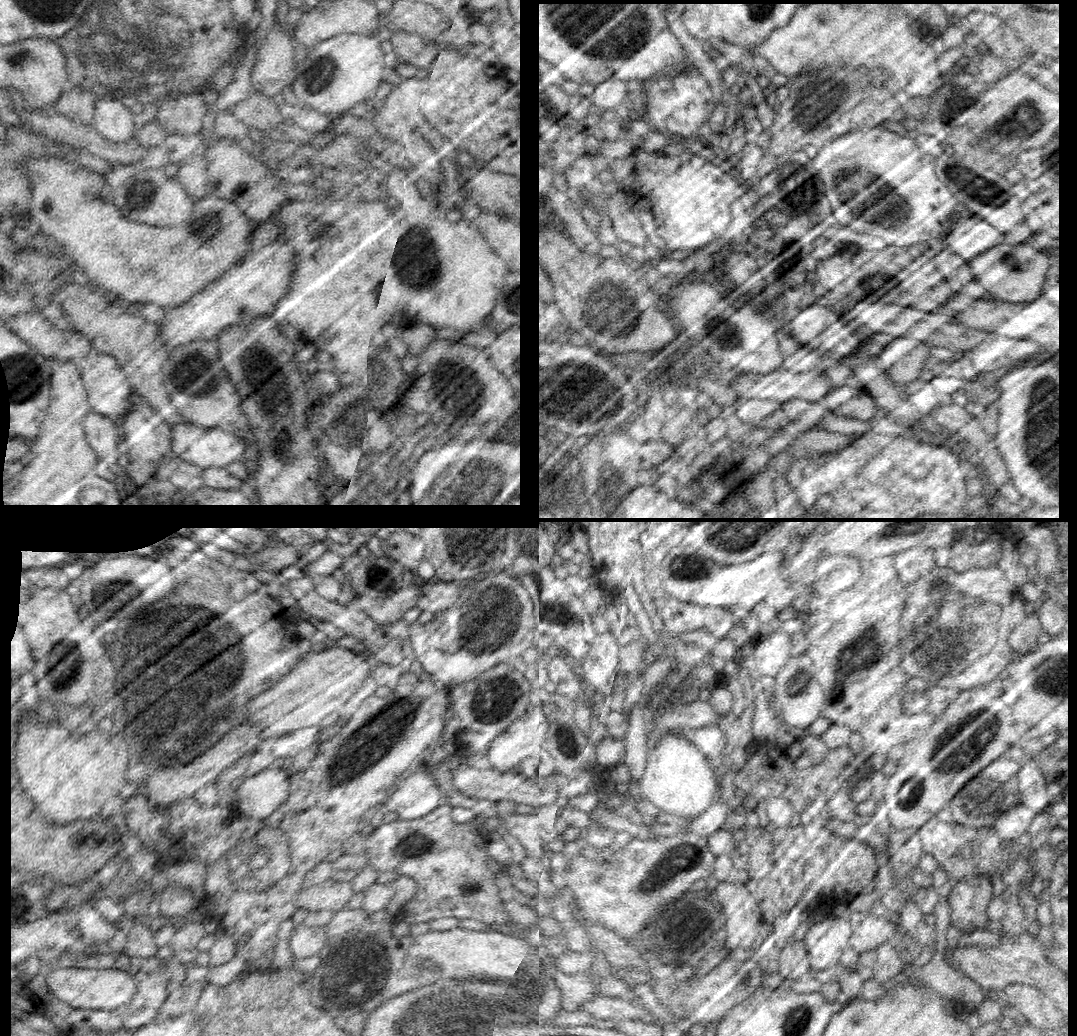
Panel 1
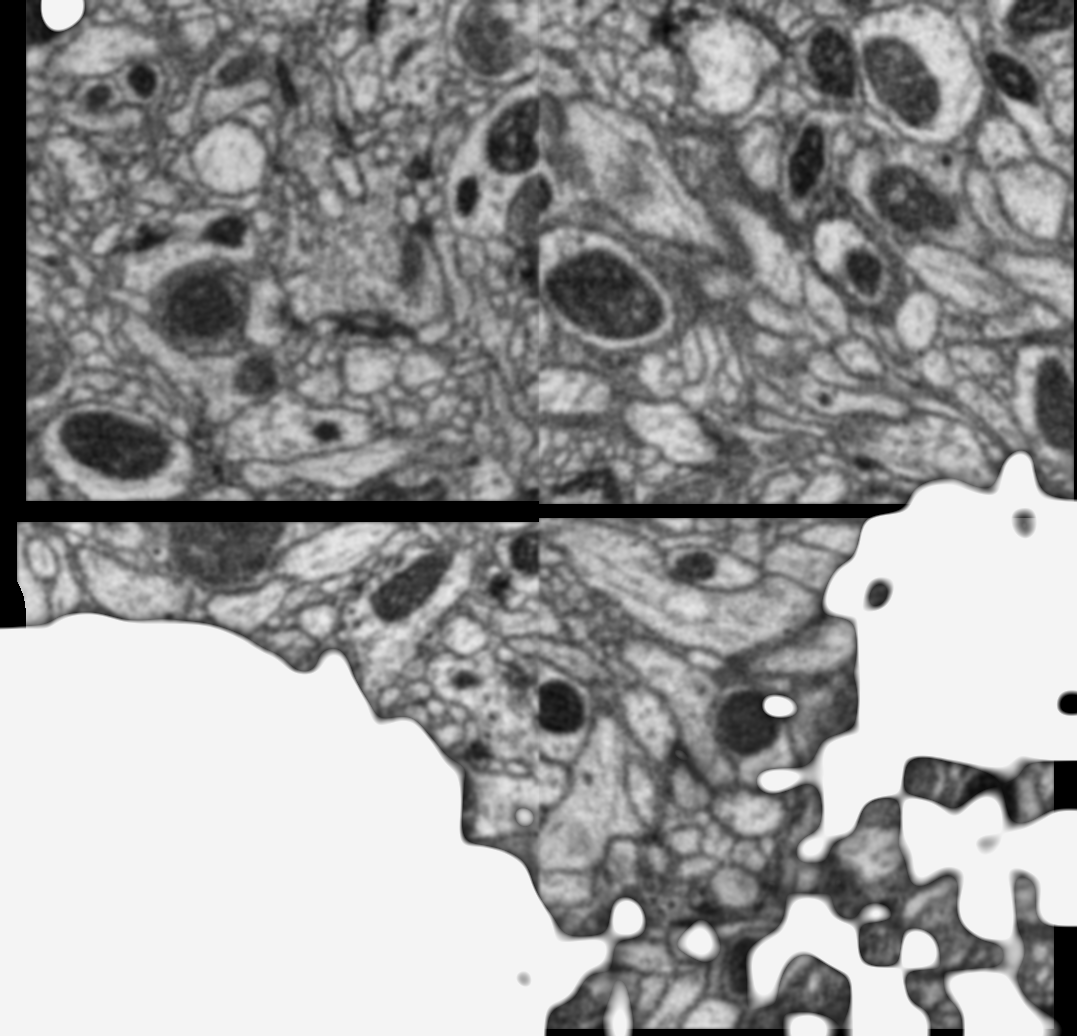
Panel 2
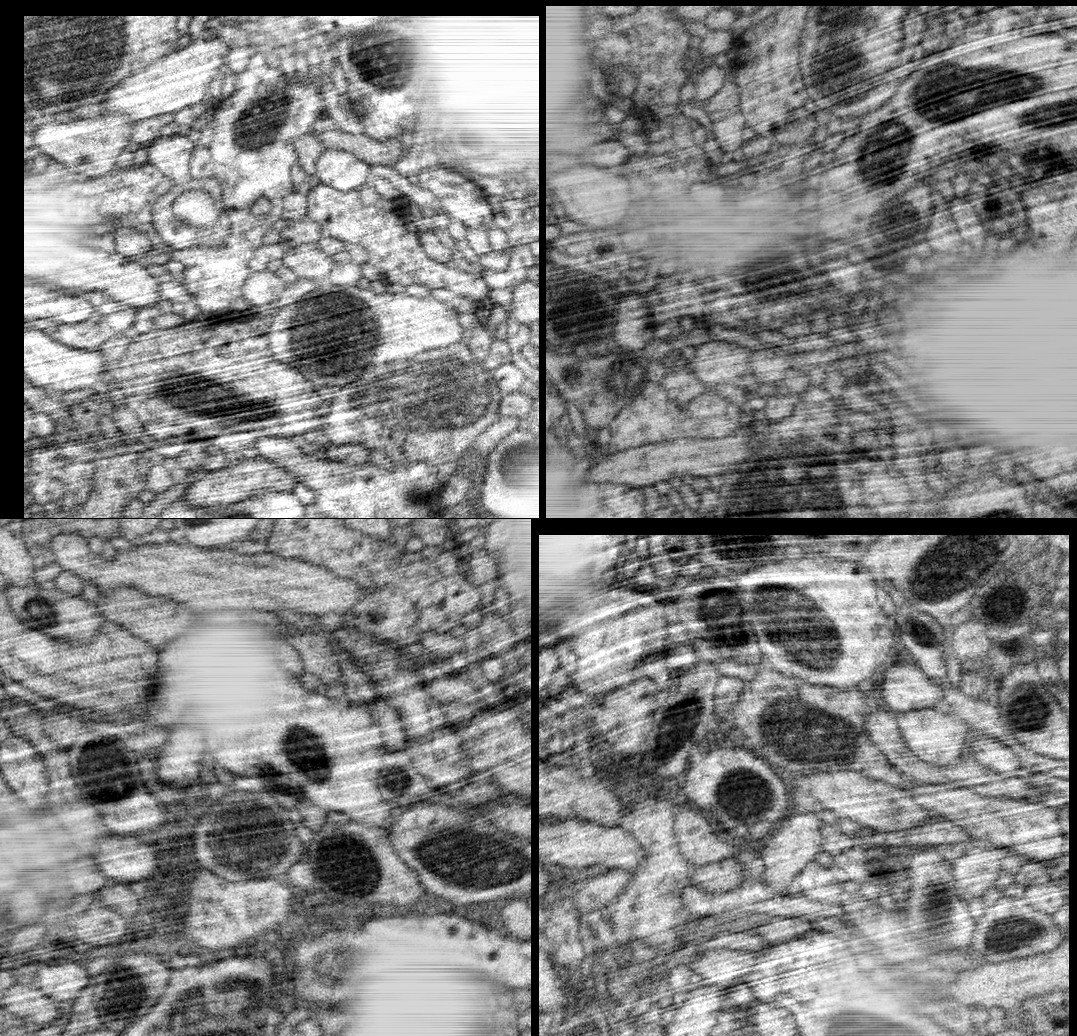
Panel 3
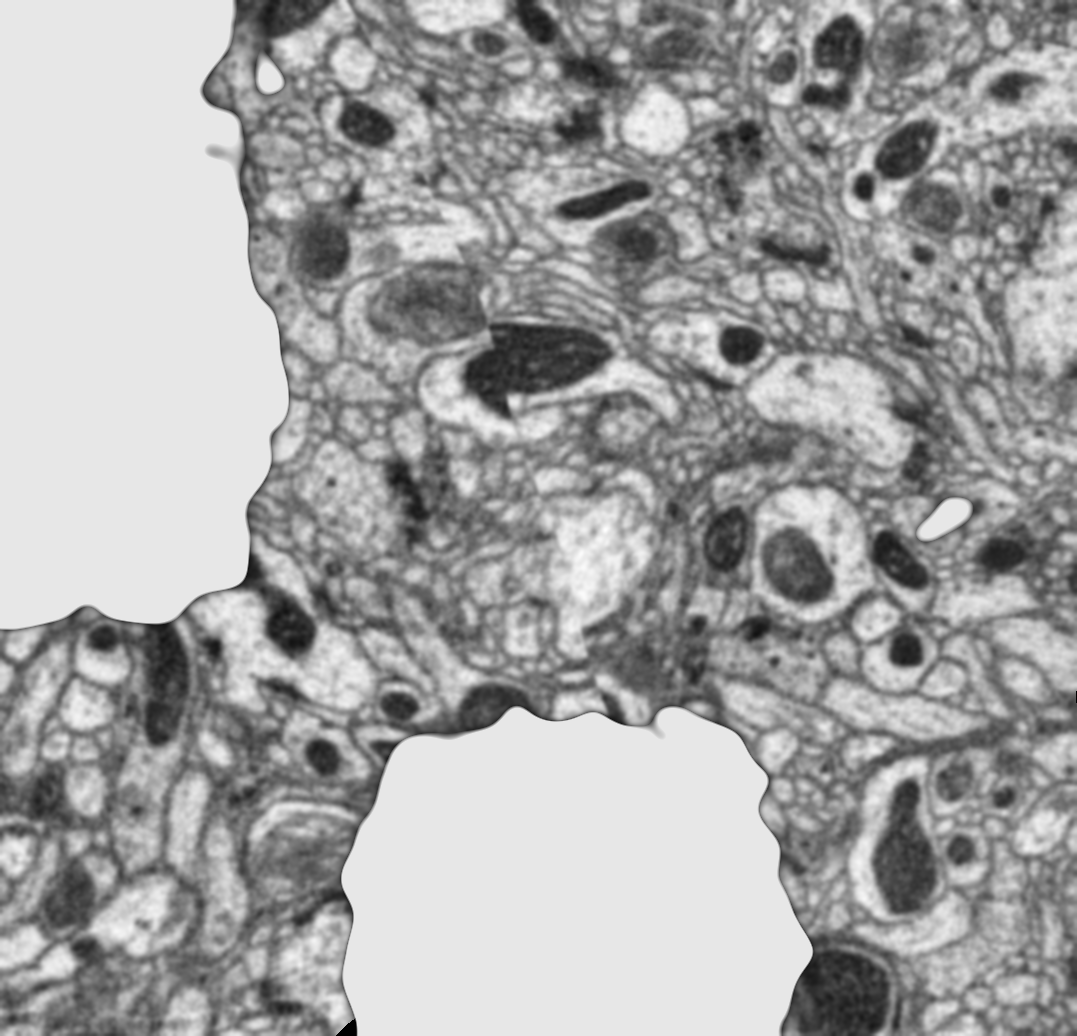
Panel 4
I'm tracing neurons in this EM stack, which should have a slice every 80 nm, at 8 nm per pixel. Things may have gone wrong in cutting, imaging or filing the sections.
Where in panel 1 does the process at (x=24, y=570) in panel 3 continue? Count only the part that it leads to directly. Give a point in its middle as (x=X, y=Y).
(x=112, y=119)

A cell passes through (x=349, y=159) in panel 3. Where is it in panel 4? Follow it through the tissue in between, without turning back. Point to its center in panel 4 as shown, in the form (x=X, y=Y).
(x=351, y=60)

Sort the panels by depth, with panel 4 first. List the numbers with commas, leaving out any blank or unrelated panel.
4, 1, 2, 3

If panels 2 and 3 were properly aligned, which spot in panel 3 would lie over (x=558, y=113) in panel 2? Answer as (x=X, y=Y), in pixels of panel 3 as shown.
(x=423, y=711)

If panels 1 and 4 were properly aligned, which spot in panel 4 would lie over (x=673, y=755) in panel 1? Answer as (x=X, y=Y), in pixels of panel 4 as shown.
(x=656, y=111)

